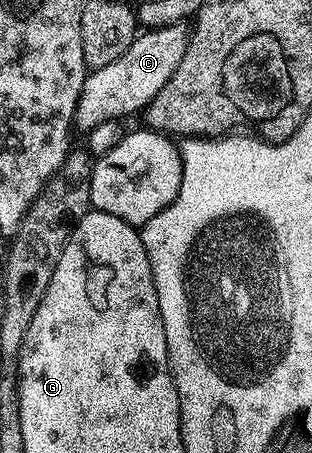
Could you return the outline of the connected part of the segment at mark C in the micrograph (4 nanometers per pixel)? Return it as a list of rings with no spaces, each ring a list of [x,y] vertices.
[[[181,23],[143,31],[134,37],[132,46],[128,46],[128,50],[124,50],[116,62],[108,62],[108,66],[93,69],[86,77],[77,106],[77,127],[89,130],[100,122],[122,120],[133,112],[141,113],[149,108],[152,98],[164,90],[184,58],[191,37],[186,28],[187,25]]]

